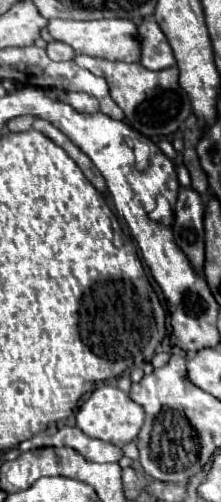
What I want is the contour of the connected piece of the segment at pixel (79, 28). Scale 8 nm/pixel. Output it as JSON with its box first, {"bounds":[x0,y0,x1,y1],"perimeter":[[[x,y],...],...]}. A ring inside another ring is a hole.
{"bounds":[47,19,139,61],"perimeter":[[[51,19],[47,25],[53,39],[67,43],[75,49],[75,53],[85,53],[91,57],[107,59],[107,61],[139,61],[139,41],[137,41],[137,25],[125,19],[99,19],[99,21],[73,21],[73,19]]]}

